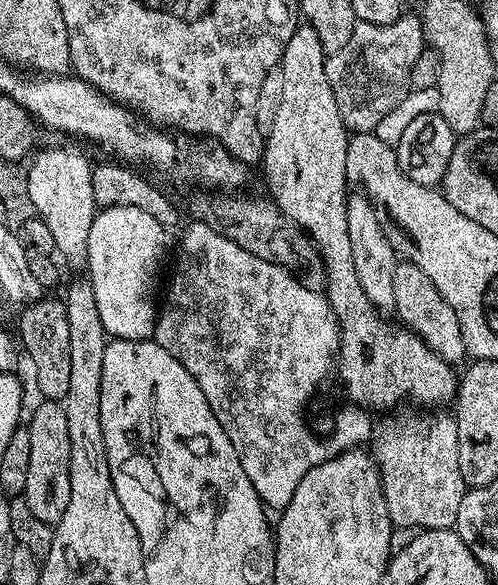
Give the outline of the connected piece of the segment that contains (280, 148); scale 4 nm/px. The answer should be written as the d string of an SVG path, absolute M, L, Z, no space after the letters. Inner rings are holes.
M299 25L291 33L285 52L279 64L283 73L283 98L275 113L275 125L265 135L265 183L269 186L268 194L278 209L296 223L312 239L321 255L325 266L325 290L333 315L337 319L340 331L340 343L335 356L336 366L341 366L341 383L356 406L393 407L400 399L418 399L421 403L441 403L444 399L452 400L457 393L459 375L448 361L438 355L420 335L416 335L404 325L392 327L385 319L380 319L378 308L370 303L367 293L359 285L355 265L351 259L351 245L347 237L347 198L346 173L347 151L350 132L343 117L339 117L339 105L335 105L335 93L327 85L325 50L319 43L315 29Z

